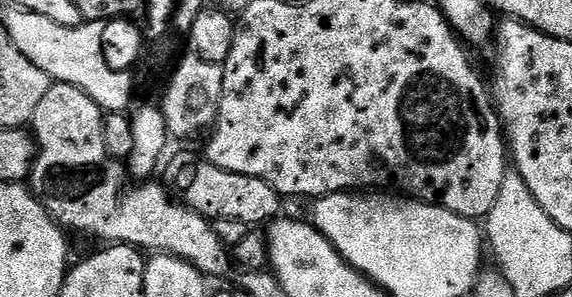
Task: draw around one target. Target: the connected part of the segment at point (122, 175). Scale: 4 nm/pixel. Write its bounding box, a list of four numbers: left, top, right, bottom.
[27,83,231,277]

